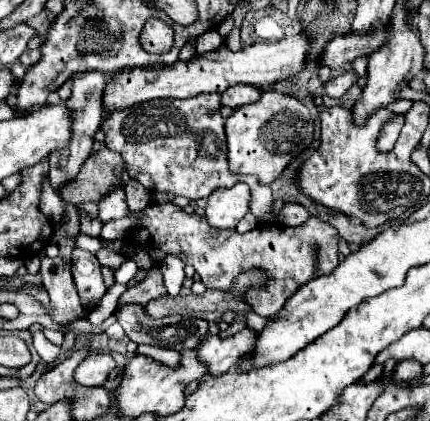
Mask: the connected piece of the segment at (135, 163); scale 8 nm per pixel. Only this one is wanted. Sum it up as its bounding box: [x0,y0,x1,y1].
[102,94,238,200]

